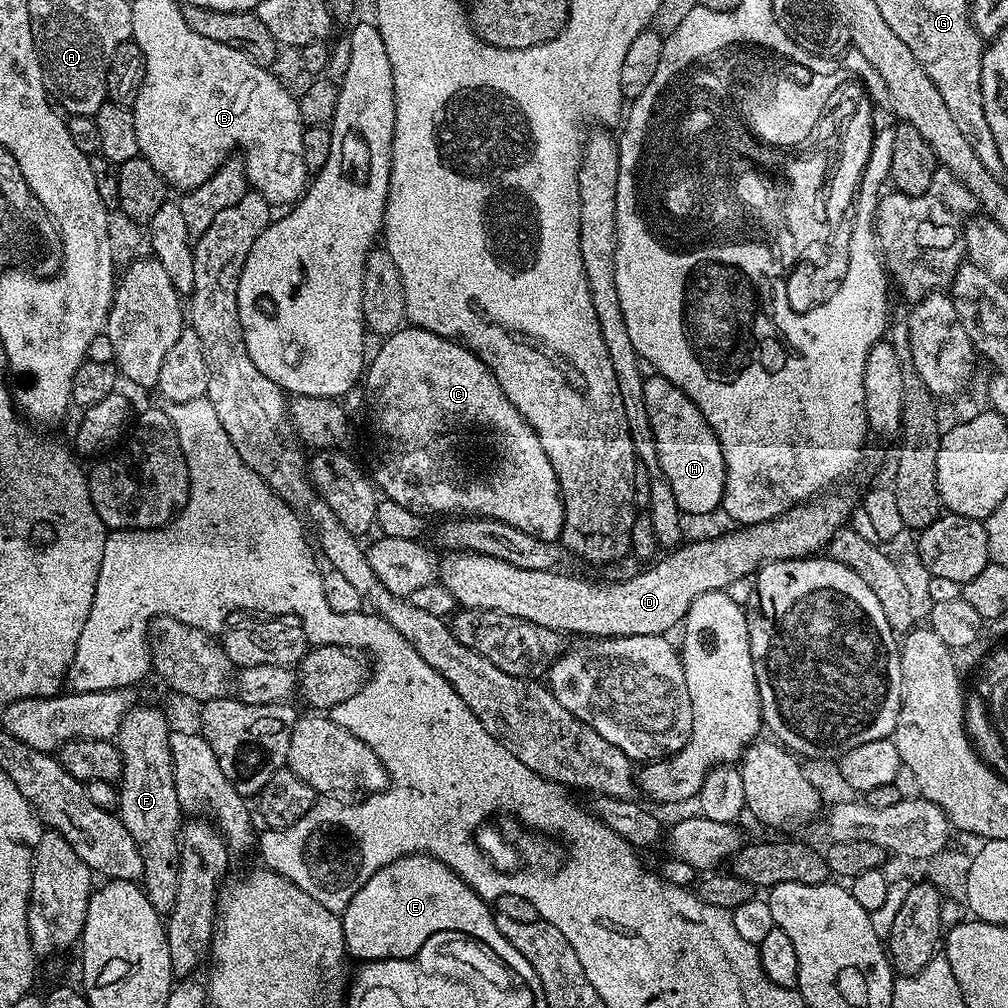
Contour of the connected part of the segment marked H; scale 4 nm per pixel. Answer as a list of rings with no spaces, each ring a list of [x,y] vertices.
[[[649,375],[644,382],[646,390],[646,414],[650,414],[650,427],[654,429],[654,446],[658,446],[658,472],[666,482],[670,482],[670,490],[674,490],[674,502],[678,502],[681,513],[692,516],[708,516],[719,509],[724,502],[724,483],[726,482],[726,466],[722,458],[722,446],[706,418],[702,418],[702,410],[674,386],[665,376]]]

